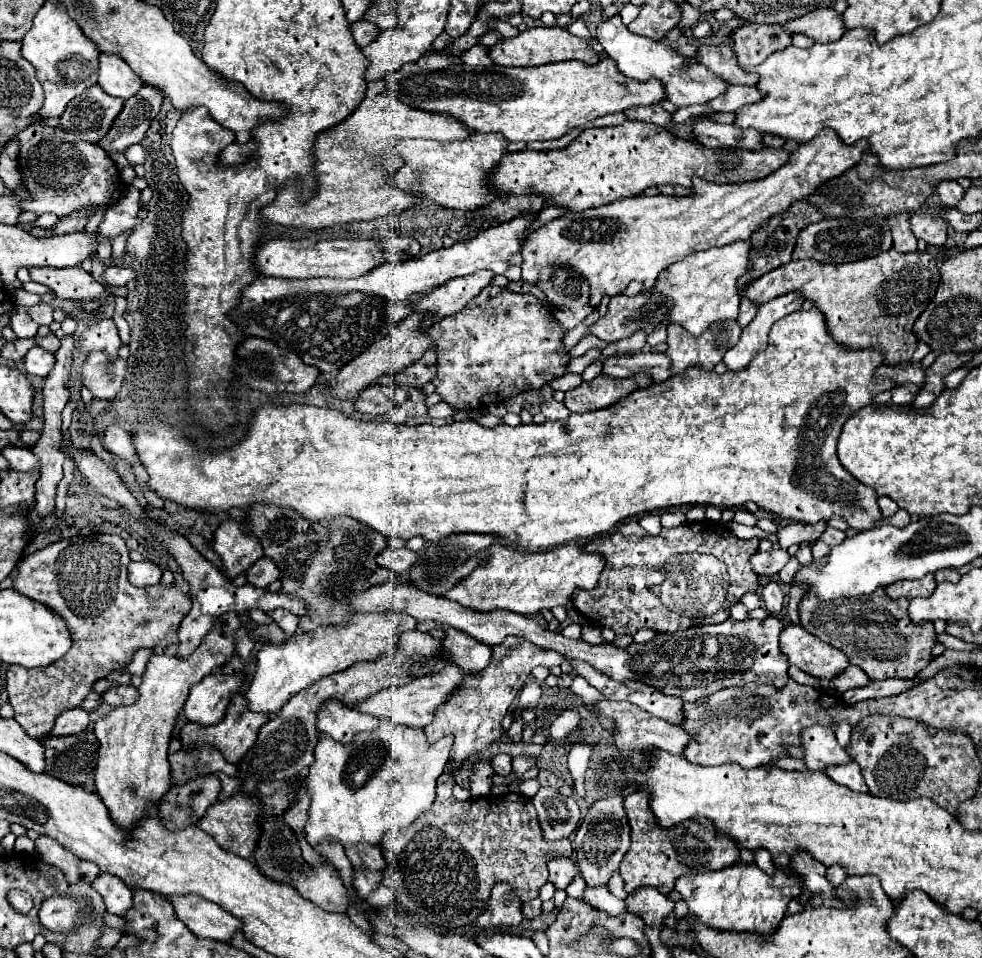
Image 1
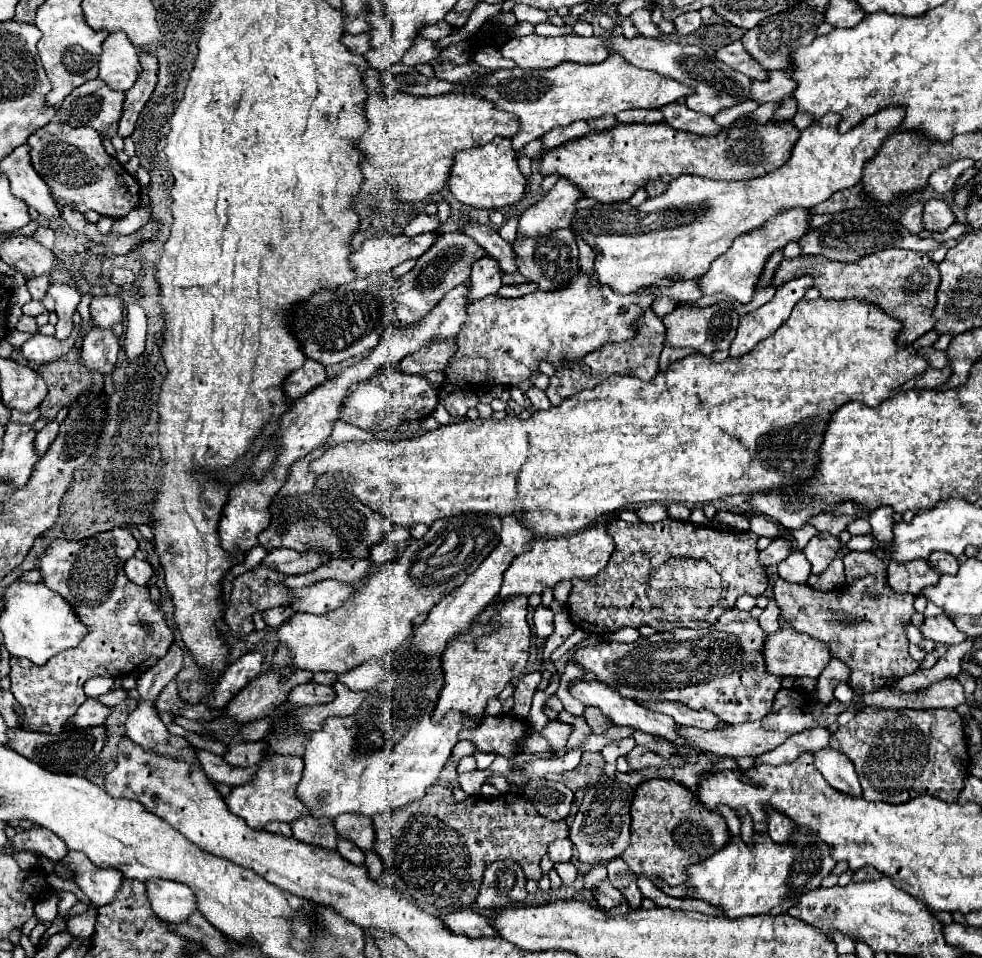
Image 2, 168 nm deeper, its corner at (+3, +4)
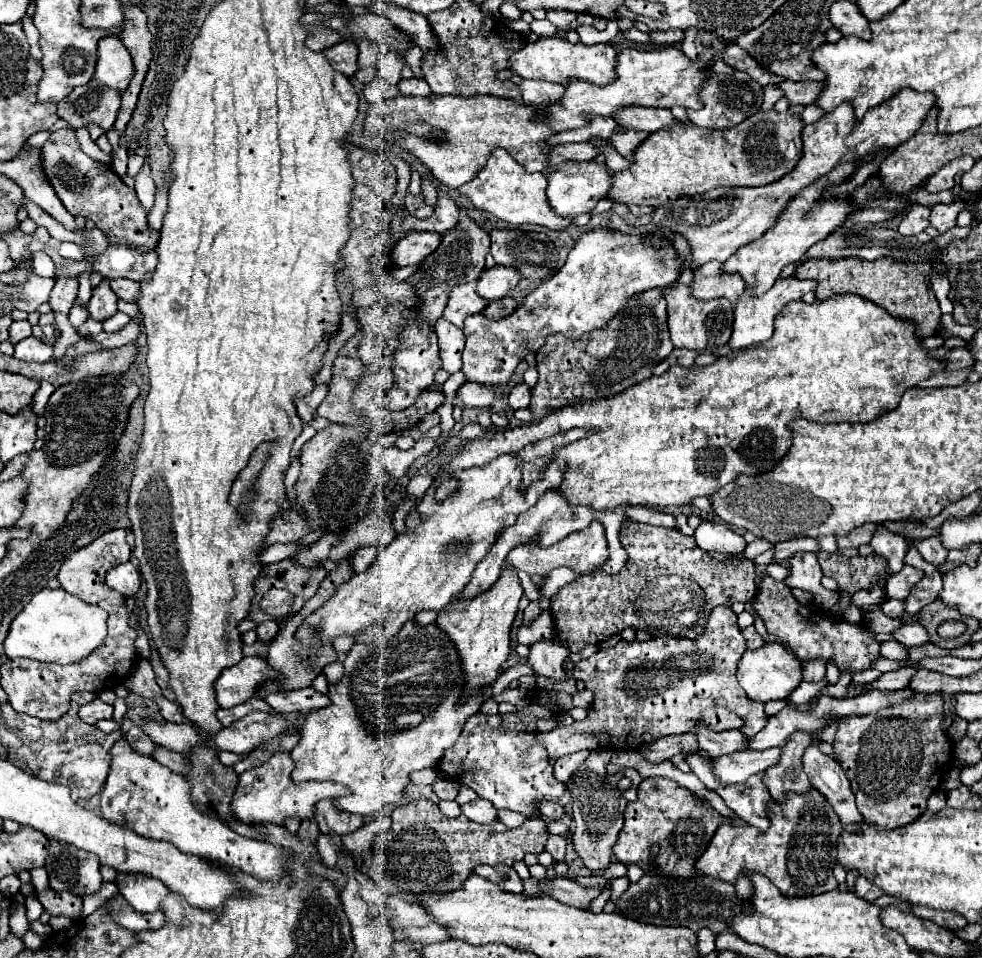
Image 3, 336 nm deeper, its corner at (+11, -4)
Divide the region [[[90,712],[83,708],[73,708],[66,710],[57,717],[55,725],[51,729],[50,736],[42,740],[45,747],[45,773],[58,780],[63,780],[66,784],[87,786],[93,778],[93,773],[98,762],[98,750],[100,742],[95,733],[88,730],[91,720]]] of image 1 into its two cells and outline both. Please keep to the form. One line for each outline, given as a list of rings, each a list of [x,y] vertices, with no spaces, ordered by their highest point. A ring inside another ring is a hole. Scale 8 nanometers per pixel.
[[[79,707],[62,712],[57,717],[57,721],[55,721],[55,725],[51,729],[50,736],[69,736],[84,732],[91,722],[89,716],[91,716],[90,712]]]
[[[91,730],[69,736],[48,736],[45,747],[45,773],[66,784],[87,786],[98,762],[100,742]]]

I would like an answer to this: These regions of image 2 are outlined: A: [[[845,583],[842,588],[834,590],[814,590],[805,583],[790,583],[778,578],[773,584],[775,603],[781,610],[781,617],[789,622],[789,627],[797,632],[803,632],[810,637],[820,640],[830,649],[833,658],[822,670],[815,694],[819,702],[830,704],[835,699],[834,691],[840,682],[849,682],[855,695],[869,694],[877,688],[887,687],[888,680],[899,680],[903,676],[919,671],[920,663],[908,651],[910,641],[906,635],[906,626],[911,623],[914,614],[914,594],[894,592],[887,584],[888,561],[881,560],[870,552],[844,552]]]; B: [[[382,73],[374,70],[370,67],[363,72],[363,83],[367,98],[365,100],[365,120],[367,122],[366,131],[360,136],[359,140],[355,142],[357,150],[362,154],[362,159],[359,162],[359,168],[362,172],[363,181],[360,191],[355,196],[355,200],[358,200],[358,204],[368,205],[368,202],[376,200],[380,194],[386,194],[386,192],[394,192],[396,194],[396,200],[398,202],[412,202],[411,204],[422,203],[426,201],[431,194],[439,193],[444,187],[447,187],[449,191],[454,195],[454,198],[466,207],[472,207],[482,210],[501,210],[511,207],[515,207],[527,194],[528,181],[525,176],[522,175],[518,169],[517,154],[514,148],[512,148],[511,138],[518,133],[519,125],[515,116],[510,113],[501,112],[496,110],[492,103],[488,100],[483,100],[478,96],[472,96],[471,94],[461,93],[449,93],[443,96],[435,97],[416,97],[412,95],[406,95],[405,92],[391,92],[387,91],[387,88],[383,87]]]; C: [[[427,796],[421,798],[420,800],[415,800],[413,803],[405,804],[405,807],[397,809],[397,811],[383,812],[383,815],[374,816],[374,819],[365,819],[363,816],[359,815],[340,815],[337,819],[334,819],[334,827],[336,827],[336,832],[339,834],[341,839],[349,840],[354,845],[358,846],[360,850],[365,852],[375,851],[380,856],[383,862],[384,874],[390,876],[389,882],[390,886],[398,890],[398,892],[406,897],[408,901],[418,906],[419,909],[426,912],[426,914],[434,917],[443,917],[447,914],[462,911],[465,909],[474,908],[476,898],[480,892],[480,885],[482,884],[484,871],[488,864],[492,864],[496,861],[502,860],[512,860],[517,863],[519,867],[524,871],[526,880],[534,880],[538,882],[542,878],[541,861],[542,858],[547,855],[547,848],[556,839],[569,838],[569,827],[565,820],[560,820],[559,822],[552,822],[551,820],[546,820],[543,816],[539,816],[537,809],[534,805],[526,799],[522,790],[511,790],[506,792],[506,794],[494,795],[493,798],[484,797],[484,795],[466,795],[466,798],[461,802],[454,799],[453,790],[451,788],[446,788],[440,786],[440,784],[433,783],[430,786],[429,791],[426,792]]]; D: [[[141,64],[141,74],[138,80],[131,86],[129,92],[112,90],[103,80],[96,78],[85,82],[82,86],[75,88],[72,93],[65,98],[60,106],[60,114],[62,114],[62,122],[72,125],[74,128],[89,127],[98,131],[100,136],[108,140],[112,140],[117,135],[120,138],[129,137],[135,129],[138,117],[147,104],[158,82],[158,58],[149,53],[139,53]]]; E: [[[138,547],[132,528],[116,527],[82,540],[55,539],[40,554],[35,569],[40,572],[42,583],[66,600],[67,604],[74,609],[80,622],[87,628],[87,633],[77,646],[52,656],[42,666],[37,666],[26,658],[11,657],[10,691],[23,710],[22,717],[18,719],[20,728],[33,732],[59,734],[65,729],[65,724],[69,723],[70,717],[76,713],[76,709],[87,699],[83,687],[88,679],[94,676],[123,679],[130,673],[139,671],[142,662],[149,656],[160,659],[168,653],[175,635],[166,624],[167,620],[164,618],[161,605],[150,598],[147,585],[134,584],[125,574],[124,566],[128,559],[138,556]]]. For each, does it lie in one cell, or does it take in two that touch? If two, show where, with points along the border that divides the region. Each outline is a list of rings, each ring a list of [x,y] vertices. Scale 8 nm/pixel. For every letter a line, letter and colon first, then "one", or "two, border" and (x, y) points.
A: two, border (833, 657), (841, 659), (849, 667), (849, 681)
B: two, border (510, 139), (497, 136), (488, 143), (459, 149), (453, 155), (446, 176), (447, 186)
C: two, border (373, 819), (372, 827), (375, 836), (375, 850)
D: two, border (125, 92), (121, 114), (117, 121), (117, 134)
E: one

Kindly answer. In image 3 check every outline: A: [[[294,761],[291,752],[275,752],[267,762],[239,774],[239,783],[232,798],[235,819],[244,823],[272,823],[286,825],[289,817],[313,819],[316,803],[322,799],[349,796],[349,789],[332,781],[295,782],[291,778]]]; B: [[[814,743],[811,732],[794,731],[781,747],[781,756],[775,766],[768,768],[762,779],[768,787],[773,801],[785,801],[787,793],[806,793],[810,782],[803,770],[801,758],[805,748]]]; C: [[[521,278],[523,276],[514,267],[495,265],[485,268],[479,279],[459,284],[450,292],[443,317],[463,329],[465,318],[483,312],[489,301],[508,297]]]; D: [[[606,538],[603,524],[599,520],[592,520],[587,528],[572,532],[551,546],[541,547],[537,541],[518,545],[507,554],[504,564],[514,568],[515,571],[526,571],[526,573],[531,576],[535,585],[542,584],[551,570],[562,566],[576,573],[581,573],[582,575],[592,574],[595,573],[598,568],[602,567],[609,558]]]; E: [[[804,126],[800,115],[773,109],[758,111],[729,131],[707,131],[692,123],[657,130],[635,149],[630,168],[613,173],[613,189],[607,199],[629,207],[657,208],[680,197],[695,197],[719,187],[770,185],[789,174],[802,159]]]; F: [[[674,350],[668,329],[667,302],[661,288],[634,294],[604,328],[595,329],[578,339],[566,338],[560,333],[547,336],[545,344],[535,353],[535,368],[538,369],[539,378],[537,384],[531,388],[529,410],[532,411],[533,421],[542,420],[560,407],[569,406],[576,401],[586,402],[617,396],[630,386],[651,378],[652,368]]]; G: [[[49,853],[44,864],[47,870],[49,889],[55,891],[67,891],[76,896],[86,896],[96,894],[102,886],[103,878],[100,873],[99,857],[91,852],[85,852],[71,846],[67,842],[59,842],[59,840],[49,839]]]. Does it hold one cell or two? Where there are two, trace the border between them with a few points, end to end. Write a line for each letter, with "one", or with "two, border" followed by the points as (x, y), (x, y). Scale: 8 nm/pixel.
A: one
B: one
C: two, border (478, 279), (476, 285), (477, 292), (489, 300)
D: one
E: one
F: one
G: one

